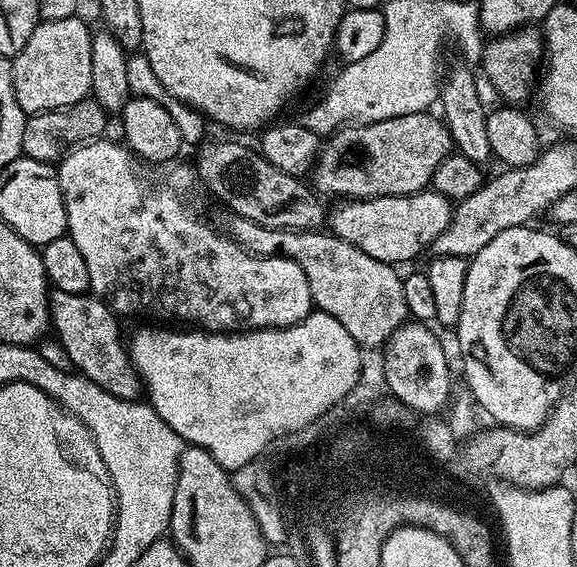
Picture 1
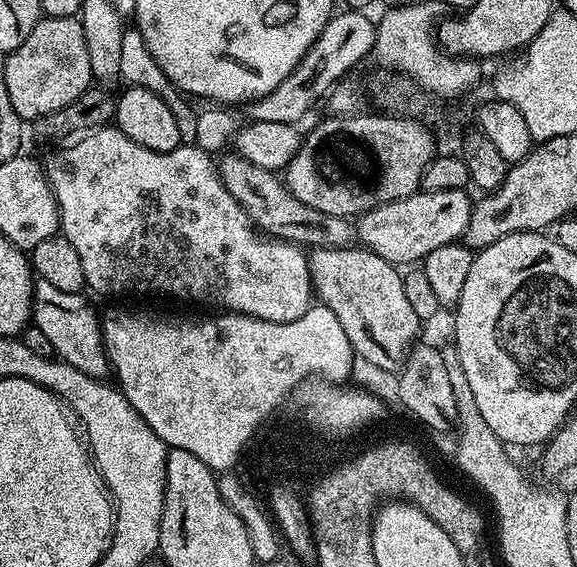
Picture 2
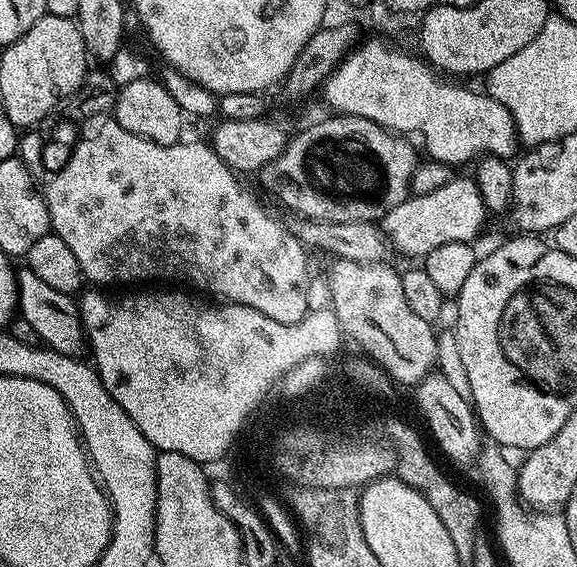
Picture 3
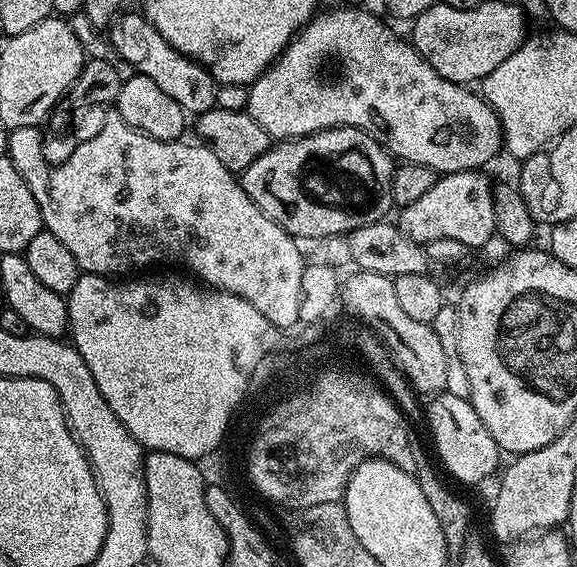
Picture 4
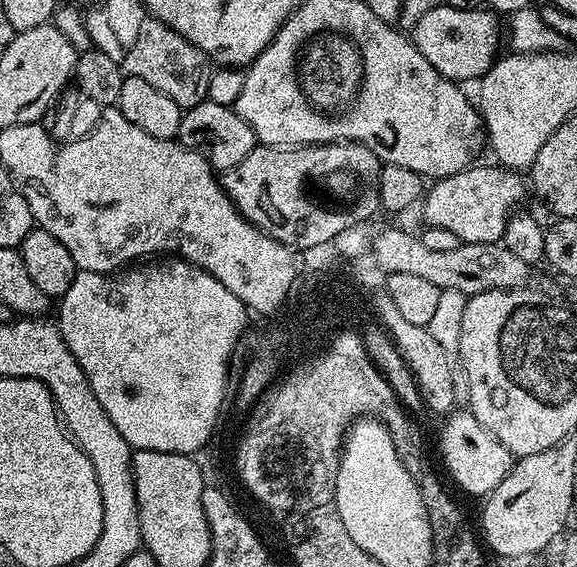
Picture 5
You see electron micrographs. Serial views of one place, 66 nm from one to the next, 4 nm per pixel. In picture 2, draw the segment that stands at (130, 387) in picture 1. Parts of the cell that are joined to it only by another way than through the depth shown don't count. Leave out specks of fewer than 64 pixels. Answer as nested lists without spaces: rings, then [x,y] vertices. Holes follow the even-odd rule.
[[[36,280],[32,286],[31,323],[38,330],[42,330],[42,334],[46,334],[59,359],[82,370],[82,374],[104,378],[109,375],[110,369],[108,356],[104,353],[104,340],[100,336],[101,321],[98,316],[96,320],[91,306],[84,298],[79,292],[66,294],[66,290],[50,286],[50,282]]]

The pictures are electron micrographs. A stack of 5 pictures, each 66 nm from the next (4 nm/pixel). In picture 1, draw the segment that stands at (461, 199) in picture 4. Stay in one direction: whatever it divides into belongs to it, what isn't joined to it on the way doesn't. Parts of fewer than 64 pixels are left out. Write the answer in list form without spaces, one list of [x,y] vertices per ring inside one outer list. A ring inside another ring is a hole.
[[[431,190],[412,196],[379,196],[373,200],[345,199],[341,208],[327,213],[326,224],[333,236],[342,238],[358,250],[393,266],[412,260],[420,251],[431,249],[432,243],[452,221],[453,201]]]

